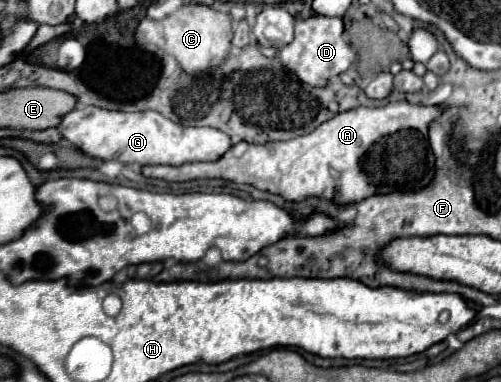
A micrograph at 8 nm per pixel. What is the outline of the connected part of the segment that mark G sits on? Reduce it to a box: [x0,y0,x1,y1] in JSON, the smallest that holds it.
[59,106,231,166]

